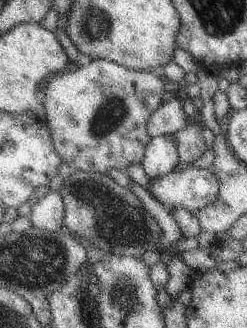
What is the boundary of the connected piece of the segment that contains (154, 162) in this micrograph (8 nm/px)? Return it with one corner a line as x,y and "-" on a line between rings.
177,134
156,137
147,148
143,167
150,179
172,174
180,166
181,154

